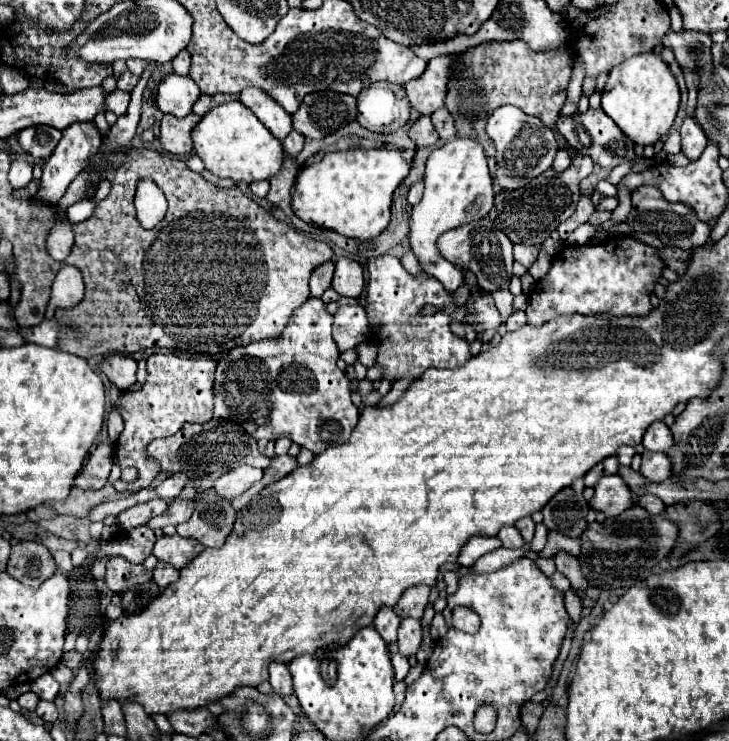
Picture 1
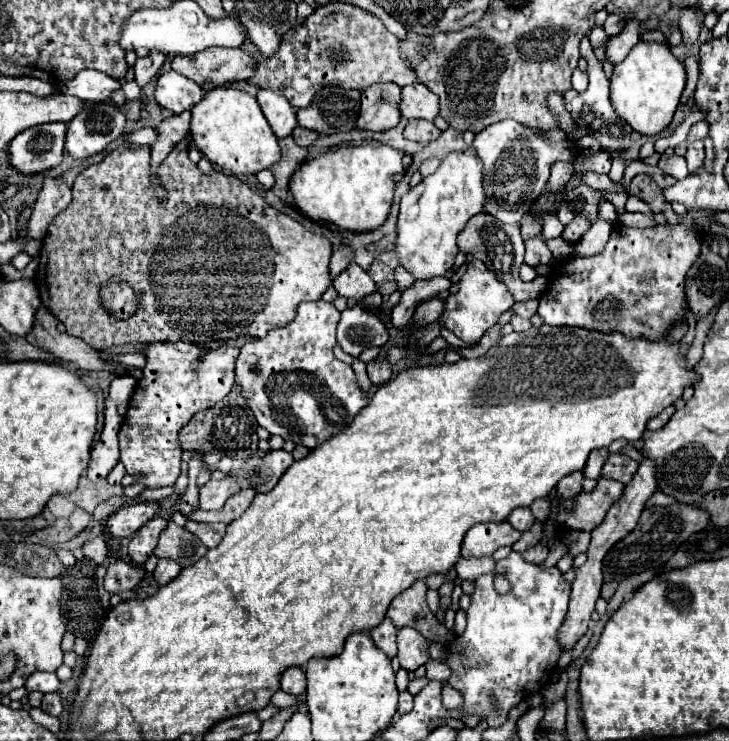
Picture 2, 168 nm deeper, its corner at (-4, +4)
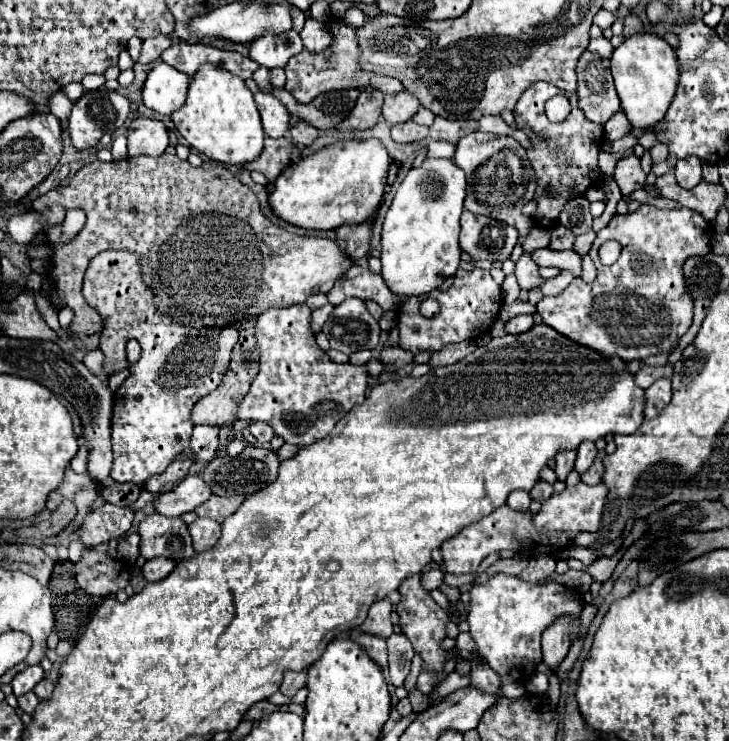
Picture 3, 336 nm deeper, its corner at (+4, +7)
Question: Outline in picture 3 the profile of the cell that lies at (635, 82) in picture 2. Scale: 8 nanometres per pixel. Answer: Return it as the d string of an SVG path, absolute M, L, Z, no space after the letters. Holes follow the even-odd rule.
M635 33L627 37L613 51L611 73L615 79L615 89L621 99L621 107L633 127L651 129L665 117L679 79L675 51L665 39L661 39L655 33Z

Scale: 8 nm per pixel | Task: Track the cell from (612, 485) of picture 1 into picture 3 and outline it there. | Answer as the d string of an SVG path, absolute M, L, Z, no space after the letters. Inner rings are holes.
M577 483L575 487L565 487L561 493L553 493L547 501L543 501L539 513L513 511L509 509L509 505L503 505L501 509L495 509L491 515L465 527L461 533L457 533L449 541L445 541L445 545L441 545L441 553L443 553L441 571L453 575L475 573L479 563L487 555L497 553L501 549L511 549L525 557L551 555L569 549L577 533L599 531L605 499L607 499L607 487L603 483L593 487L585 483Z

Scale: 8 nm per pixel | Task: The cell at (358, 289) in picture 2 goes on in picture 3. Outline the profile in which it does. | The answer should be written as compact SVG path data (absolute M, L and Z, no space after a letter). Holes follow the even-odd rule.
M353 265L345 277L341 277L335 287L327 293L327 299L331 305L339 305L341 301L349 299L349 297L357 297L363 301L375 301L383 307L383 311L399 311L401 301L399 297L395 297L387 285L383 283L383 279L373 273L367 265Z

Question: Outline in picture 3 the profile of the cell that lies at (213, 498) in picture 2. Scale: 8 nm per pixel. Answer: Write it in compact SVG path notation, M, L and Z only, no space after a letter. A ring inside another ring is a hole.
M187 475L183 481L175 485L175 489L159 493L153 499L153 507L157 513L165 517L179 517L183 513L193 511L201 503L211 497L211 489L199 475Z

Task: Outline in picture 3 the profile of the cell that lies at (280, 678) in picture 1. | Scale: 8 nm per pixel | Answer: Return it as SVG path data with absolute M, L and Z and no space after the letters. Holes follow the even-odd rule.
M289 671L281 681L281 693L293 697L301 687L305 687L305 681L307 681L307 671L299 671L299 673Z

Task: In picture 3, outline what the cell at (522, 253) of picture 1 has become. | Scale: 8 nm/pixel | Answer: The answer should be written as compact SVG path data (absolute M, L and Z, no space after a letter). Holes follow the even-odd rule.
M523 253L521 259L515 265L515 275L519 281L519 287L525 291L531 291L535 287L541 287L545 283L545 279L539 275L539 267L531 261L529 253Z

